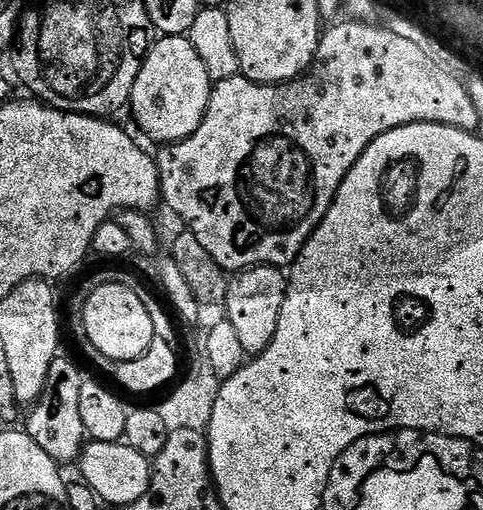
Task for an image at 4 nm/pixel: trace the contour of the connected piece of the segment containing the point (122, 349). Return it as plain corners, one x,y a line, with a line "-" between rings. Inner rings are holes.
123,285
99,286
83,306
85,332
101,354
111,360
140,358
155,339
153,321
145,303

